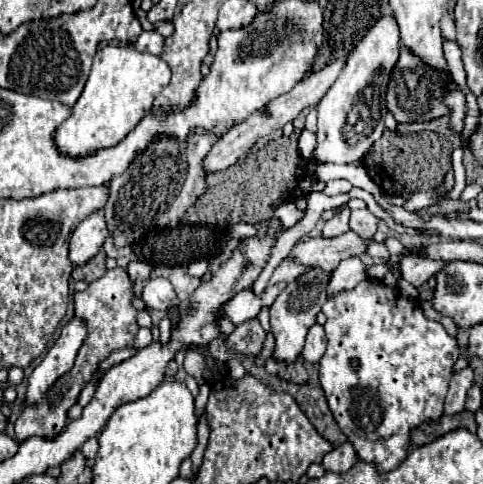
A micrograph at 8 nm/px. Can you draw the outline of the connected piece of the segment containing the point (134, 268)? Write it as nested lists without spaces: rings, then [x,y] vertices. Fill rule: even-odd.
[[[135,261],[135,263],[129,263],[129,267],[125,269],[133,279],[131,281],[143,281],[143,279],[149,279],[149,273],[151,273],[151,265],[149,263],[141,263],[141,261]]]

